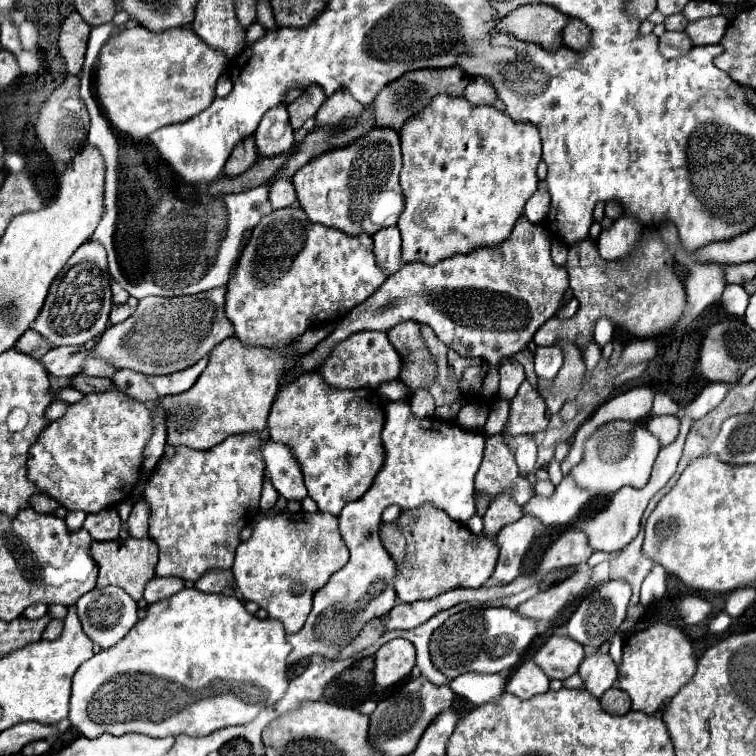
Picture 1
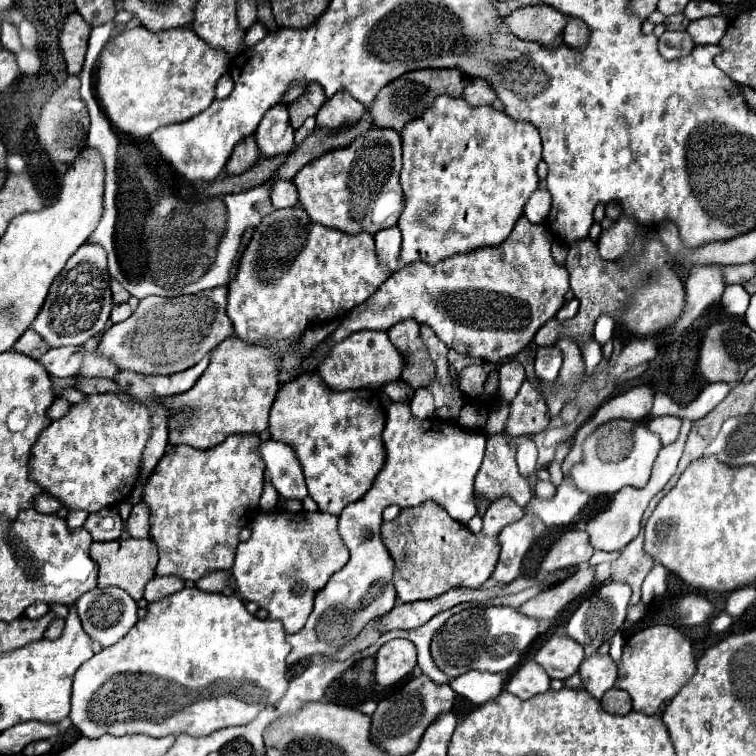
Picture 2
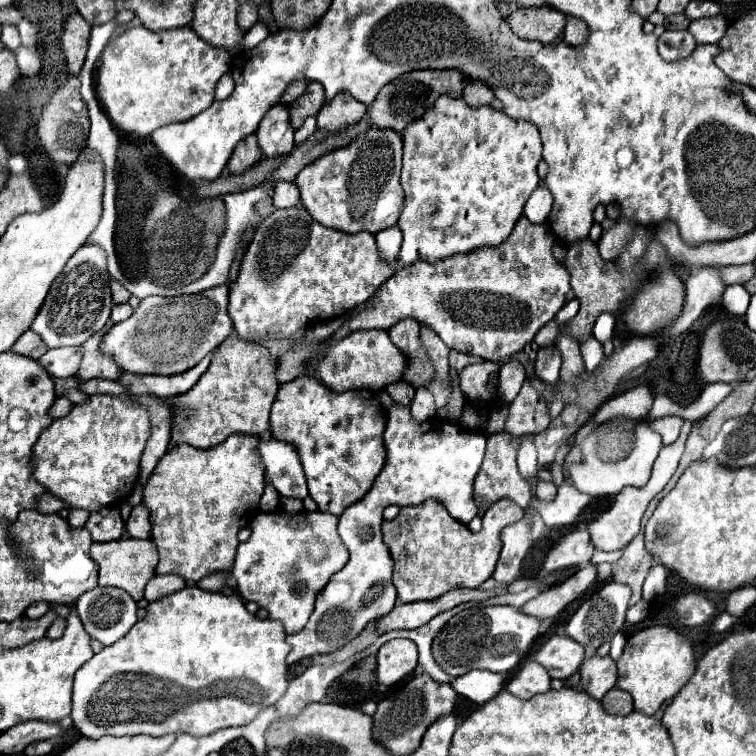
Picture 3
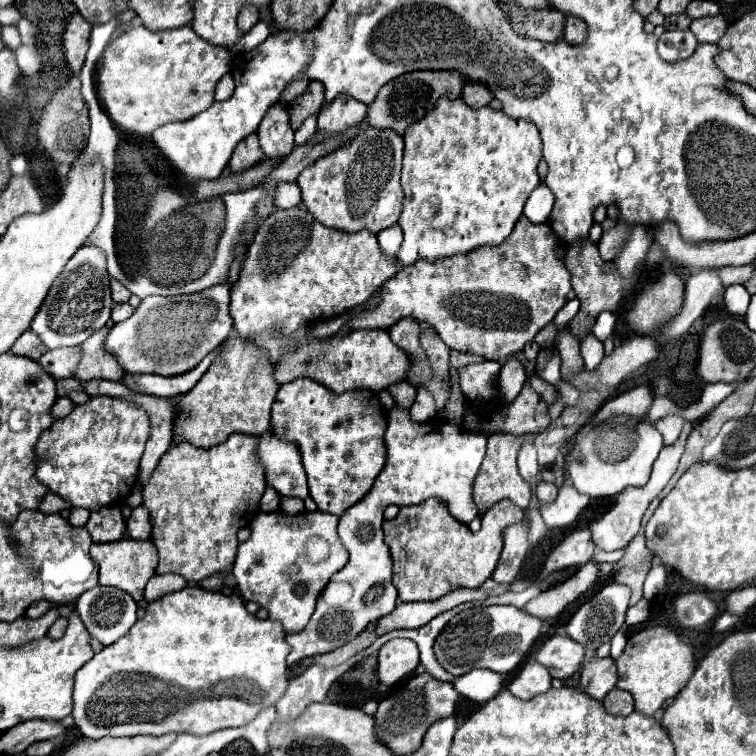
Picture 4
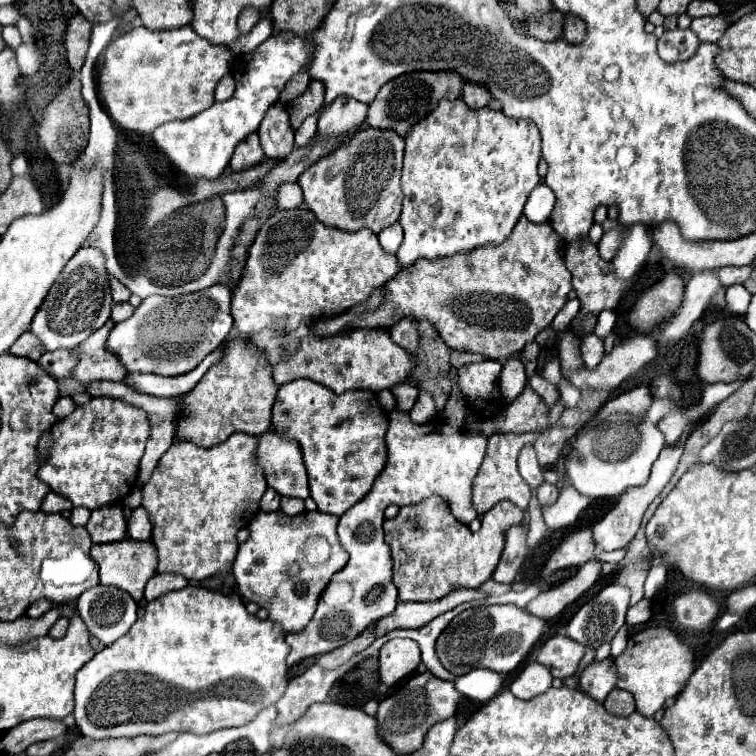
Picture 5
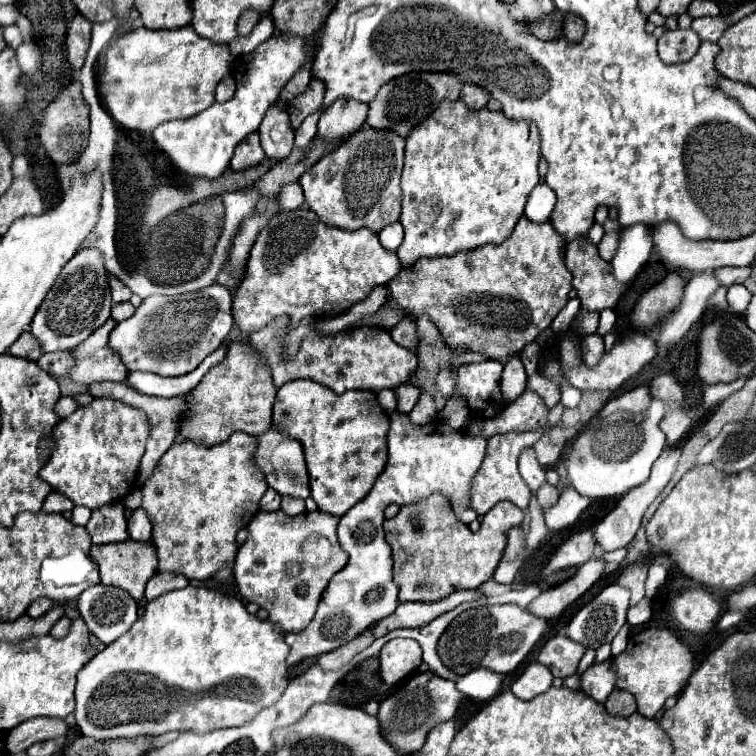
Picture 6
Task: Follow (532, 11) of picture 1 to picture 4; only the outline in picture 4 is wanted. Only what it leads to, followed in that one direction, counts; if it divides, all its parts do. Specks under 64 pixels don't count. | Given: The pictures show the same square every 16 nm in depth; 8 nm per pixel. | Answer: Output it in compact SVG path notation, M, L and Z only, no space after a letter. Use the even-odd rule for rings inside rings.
M542 10L536 14L520 14L512 18L514 30L522 36L542 42L562 40L565 16L558 10Z

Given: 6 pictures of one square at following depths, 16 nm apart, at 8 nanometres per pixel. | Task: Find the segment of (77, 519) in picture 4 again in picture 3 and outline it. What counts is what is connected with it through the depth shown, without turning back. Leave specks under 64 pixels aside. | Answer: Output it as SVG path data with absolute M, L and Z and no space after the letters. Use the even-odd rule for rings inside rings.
M78 508L78 510L70 510L70 516L68 516L68 524L72 526L72 528L78 528L78 526L84 526L86 524L86 520L88 520L88 512L86 510L82 510L82 508Z

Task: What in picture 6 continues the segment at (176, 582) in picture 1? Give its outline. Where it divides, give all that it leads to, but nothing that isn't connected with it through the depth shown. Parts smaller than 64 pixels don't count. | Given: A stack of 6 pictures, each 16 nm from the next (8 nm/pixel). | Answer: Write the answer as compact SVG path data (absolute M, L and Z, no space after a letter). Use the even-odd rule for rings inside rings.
M156 574L152 578L152 584L146 586L146 600L154 600L158 598L160 594L168 592L168 590L176 590L176 588L184 588L188 586L190 580L186 576L180 576L180 574Z

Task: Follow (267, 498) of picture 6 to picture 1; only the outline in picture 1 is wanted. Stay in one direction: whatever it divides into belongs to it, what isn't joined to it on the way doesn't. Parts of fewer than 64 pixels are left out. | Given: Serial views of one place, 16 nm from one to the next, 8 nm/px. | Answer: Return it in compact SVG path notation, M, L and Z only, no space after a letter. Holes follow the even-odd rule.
M266 478L266 480L264 480L262 498L260 498L260 510L262 510L262 512L268 512L270 508L274 508L276 500L278 500L278 492L276 492L276 488L272 488L272 482Z

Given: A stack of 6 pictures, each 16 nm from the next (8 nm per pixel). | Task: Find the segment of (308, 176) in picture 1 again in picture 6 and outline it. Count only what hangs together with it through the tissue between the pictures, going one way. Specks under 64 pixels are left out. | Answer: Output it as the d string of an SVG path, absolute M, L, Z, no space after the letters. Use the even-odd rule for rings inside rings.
M366 126L308 168L298 182L310 210L314 210L324 224L342 230L370 228L372 232L380 232L380 228L396 222L400 216L402 164L404 140L396 132Z

